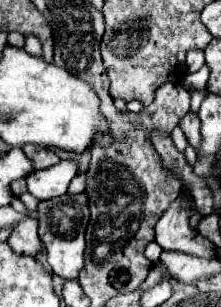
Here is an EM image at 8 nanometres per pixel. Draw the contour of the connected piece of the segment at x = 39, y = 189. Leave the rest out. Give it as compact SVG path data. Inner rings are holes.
M59 161L55 167L29 173L27 187L29 193L39 201L49 201L65 195L75 175L77 175L77 165L73 161Z

